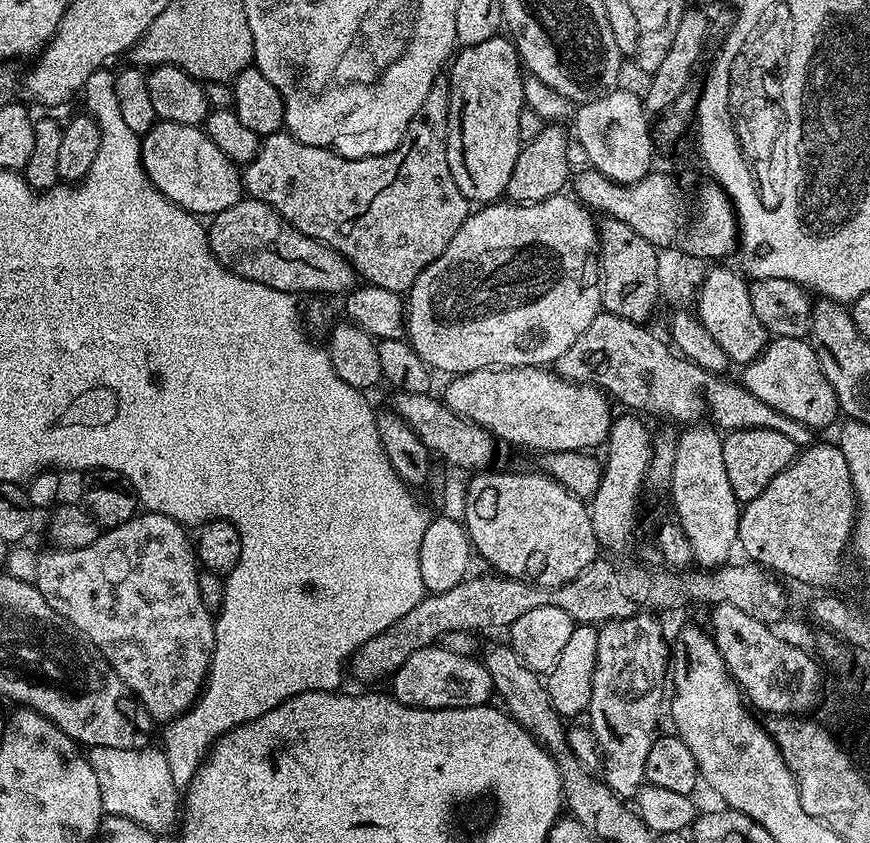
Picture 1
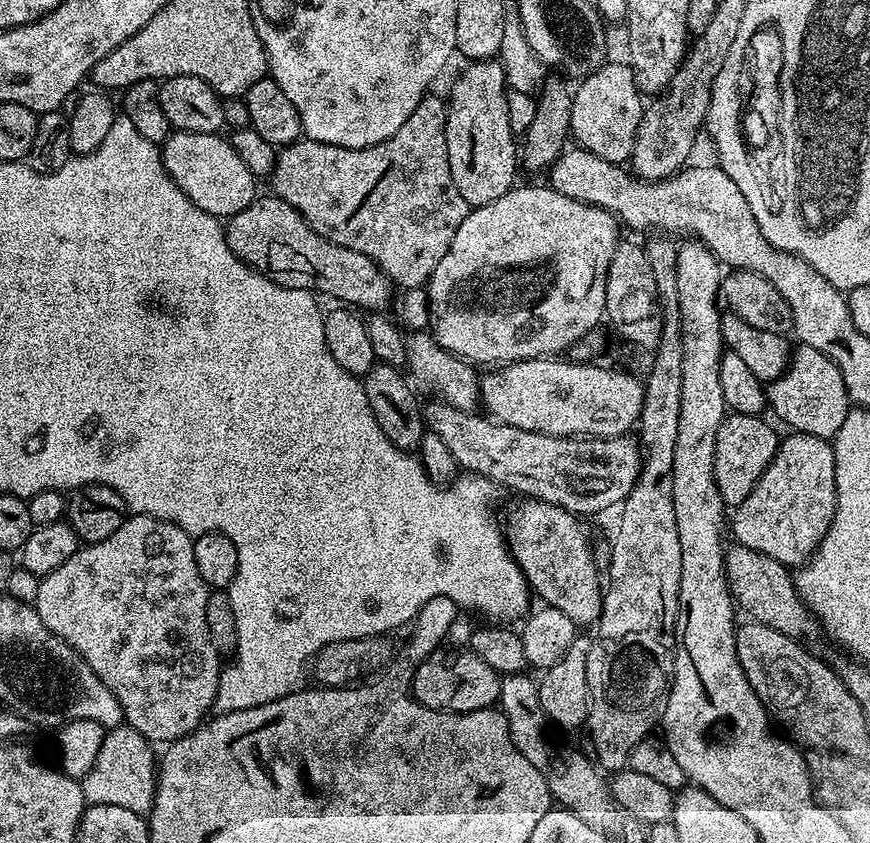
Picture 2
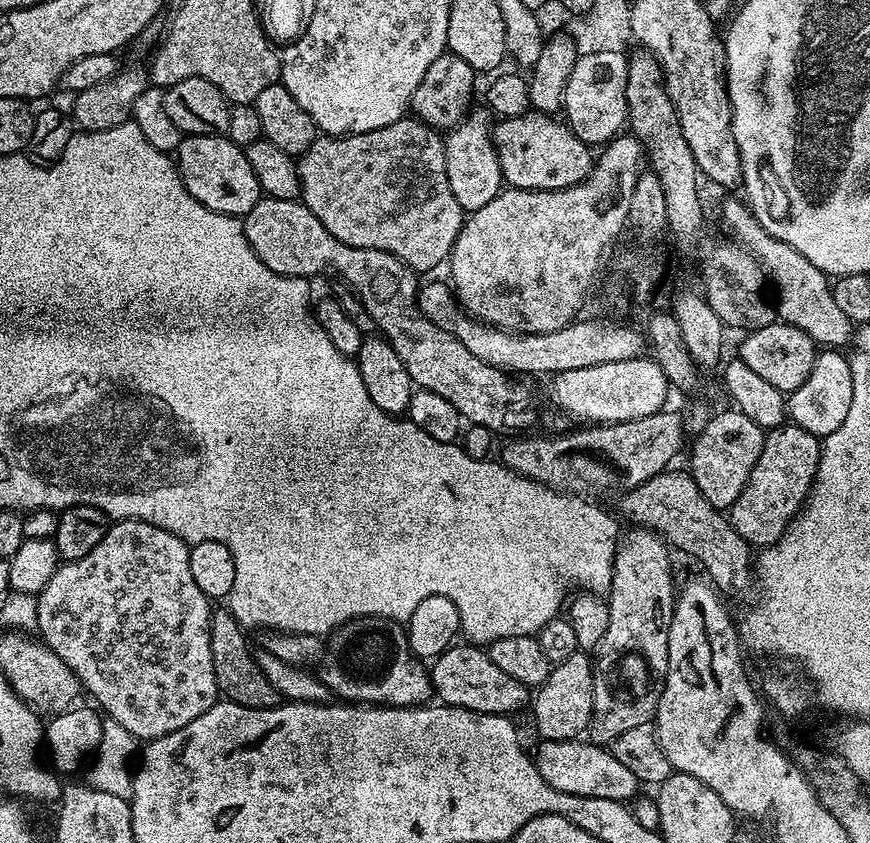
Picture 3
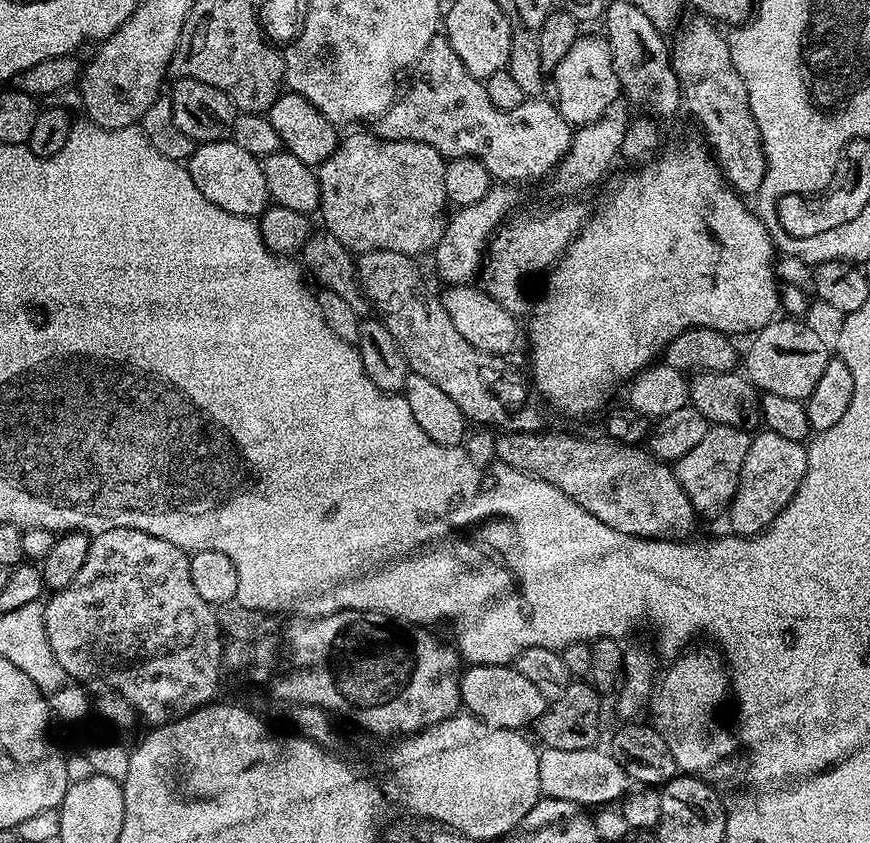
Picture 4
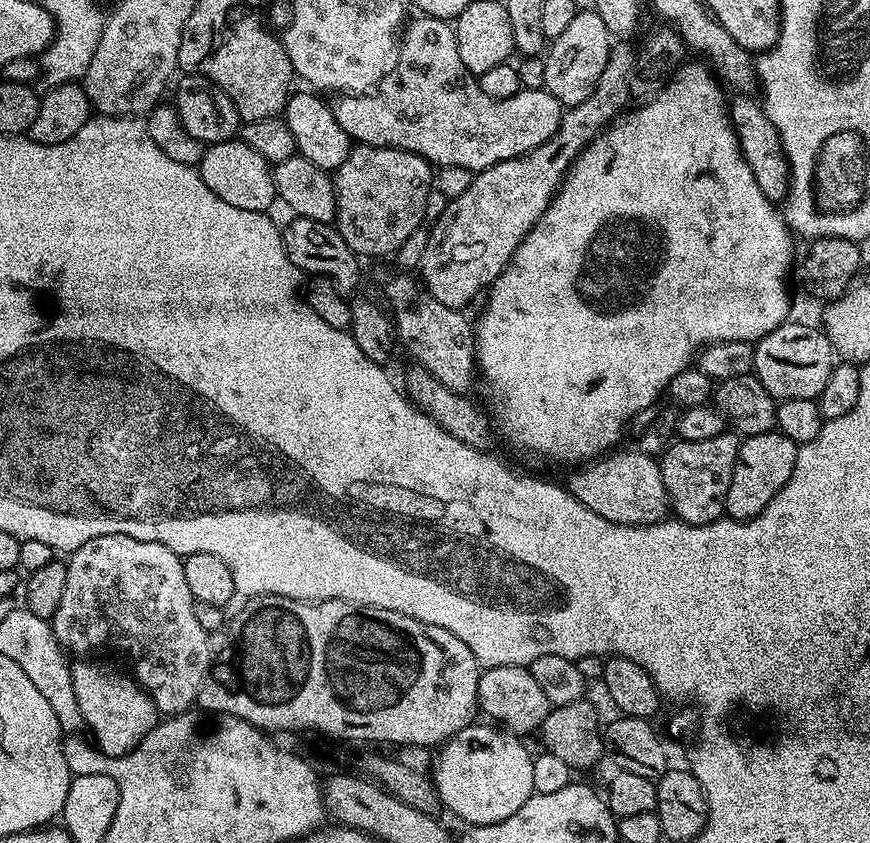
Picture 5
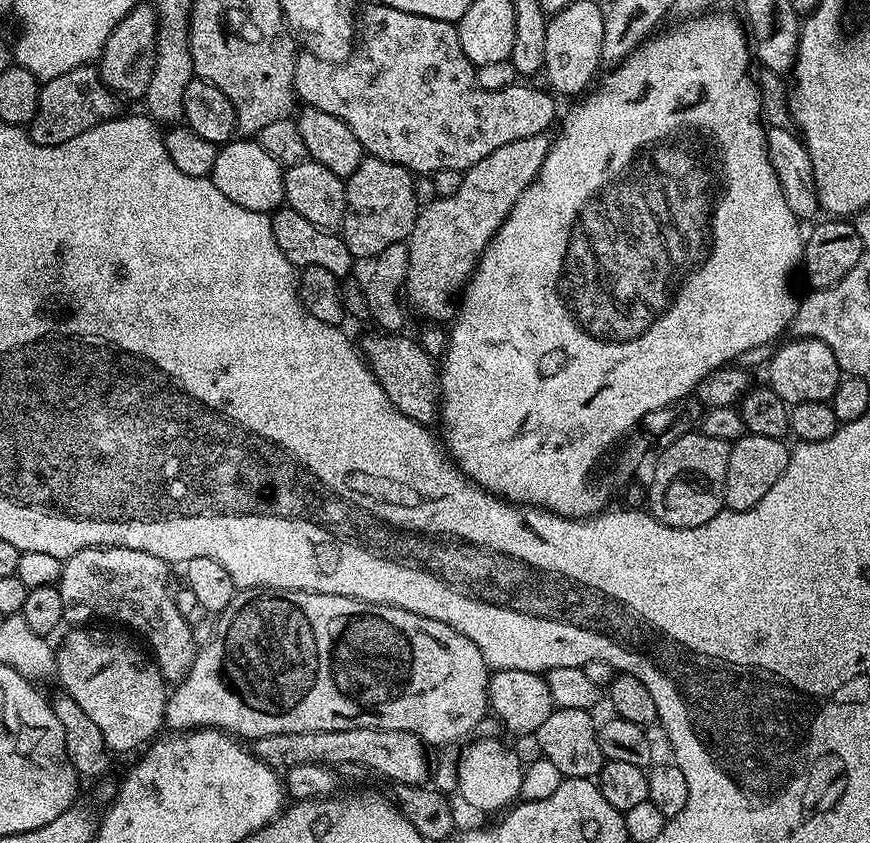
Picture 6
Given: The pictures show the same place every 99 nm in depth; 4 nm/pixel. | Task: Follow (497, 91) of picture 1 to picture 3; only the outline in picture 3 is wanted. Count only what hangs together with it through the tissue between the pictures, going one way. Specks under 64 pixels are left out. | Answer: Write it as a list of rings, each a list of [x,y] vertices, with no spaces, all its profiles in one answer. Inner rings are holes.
[[[473,111],[459,126],[451,129],[444,141],[446,178],[450,178],[450,190],[454,190],[458,206],[462,206],[468,214],[486,206],[486,202],[490,202],[502,191],[504,184],[500,154],[492,141],[493,121],[488,121],[487,111],[475,112]]]

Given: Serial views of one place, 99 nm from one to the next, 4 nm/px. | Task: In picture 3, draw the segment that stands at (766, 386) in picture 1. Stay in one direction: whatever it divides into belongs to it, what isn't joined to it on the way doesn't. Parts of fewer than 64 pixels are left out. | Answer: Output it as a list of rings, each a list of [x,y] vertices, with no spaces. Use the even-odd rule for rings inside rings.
[[[820,350],[816,353],[814,370],[810,370],[810,378],[798,386],[798,390],[787,393],[788,415],[791,423],[797,424],[802,430],[821,438],[834,434],[838,426],[842,426],[842,421],[846,418],[846,413],[850,410],[850,402],[854,398],[854,378],[850,378],[850,362],[847,355],[840,350]]]

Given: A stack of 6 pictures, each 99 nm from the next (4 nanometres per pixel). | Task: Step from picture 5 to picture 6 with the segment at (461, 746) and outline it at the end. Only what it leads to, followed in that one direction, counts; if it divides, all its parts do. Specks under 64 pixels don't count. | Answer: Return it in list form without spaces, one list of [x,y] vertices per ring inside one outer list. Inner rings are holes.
[[[481,736],[472,739],[460,749],[459,795],[464,795],[465,802],[480,812],[499,813],[521,795],[525,765],[516,757],[515,751],[509,745],[507,748],[499,738]]]

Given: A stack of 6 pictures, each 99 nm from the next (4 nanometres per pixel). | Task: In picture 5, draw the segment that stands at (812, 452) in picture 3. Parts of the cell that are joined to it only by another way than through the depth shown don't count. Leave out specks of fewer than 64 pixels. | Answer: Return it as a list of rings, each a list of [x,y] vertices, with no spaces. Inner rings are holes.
[[[778,430],[743,437],[738,458],[734,462],[734,474],[730,478],[730,490],[726,490],[725,513],[733,520],[749,520],[762,514],[762,510],[770,506],[774,494],[786,486],[794,470],[797,447]]]

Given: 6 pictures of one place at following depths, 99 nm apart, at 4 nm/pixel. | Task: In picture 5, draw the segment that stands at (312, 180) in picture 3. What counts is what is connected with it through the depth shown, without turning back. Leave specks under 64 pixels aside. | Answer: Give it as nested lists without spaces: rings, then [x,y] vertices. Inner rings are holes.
[[[356,144],[351,154],[334,173],[336,186],[336,218],[334,226],[342,234],[346,246],[360,258],[388,256],[396,252],[416,231],[424,220],[428,208],[428,191],[434,188],[434,168],[418,154],[401,148],[383,148],[369,144]]]

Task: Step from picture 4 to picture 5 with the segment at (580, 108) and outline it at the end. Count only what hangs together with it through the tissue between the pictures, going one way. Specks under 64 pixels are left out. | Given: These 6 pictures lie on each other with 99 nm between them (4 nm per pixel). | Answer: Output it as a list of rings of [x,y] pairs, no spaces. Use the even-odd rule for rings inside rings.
[[[577,11],[575,18],[570,21],[570,26],[566,26],[566,30],[562,30],[562,34],[558,34],[558,38],[547,45],[546,55],[543,57],[544,88],[554,94],[554,98],[558,98],[558,102],[565,109],[578,106],[578,102],[586,102],[586,98],[590,98],[590,94],[598,86],[602,70],[606,70],[608,55],[613,47],[610,33],[606,30],[606,22],[598,18],[596,11]]]

